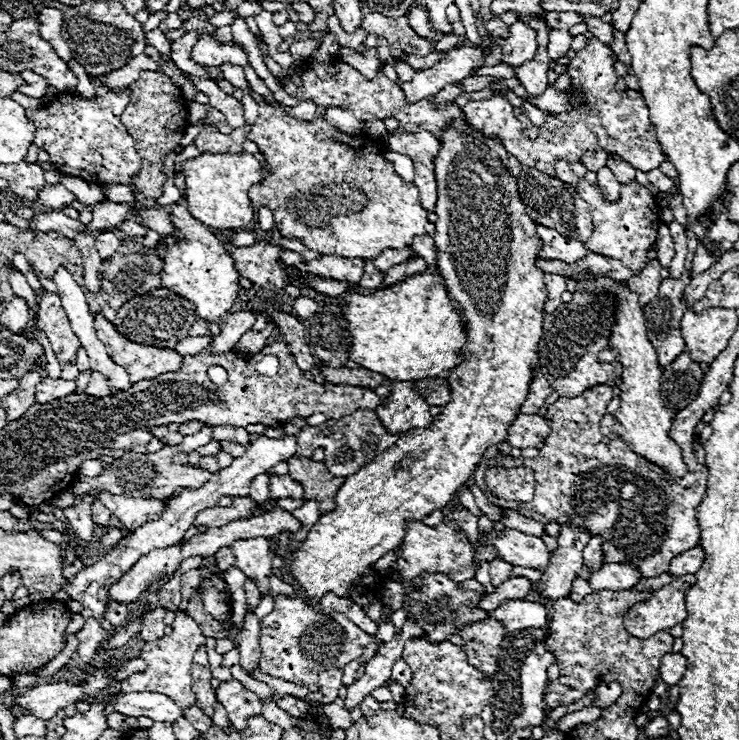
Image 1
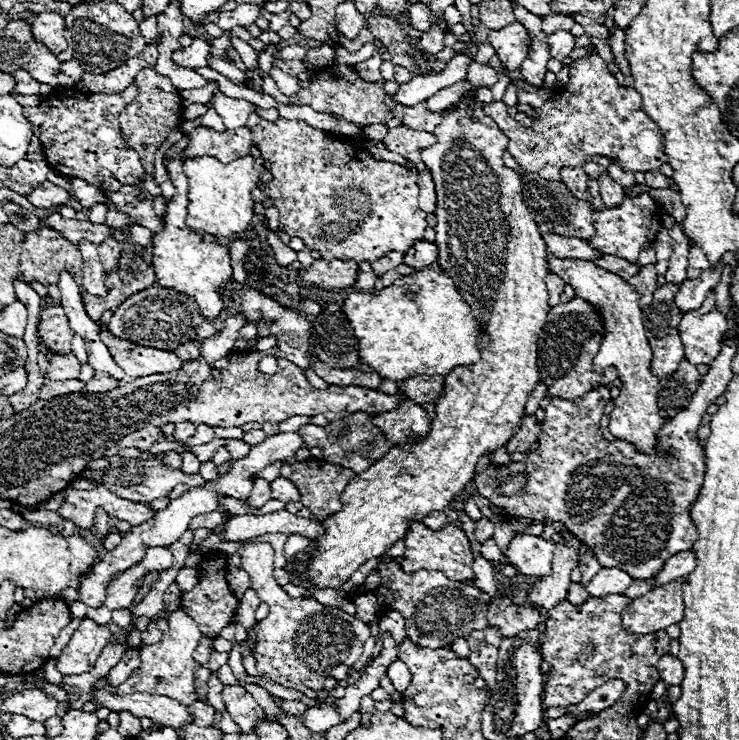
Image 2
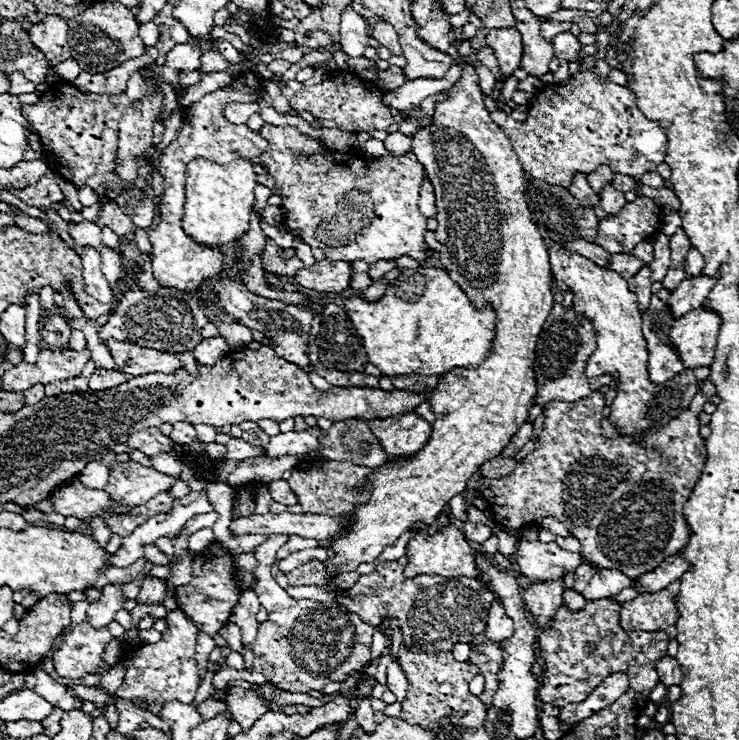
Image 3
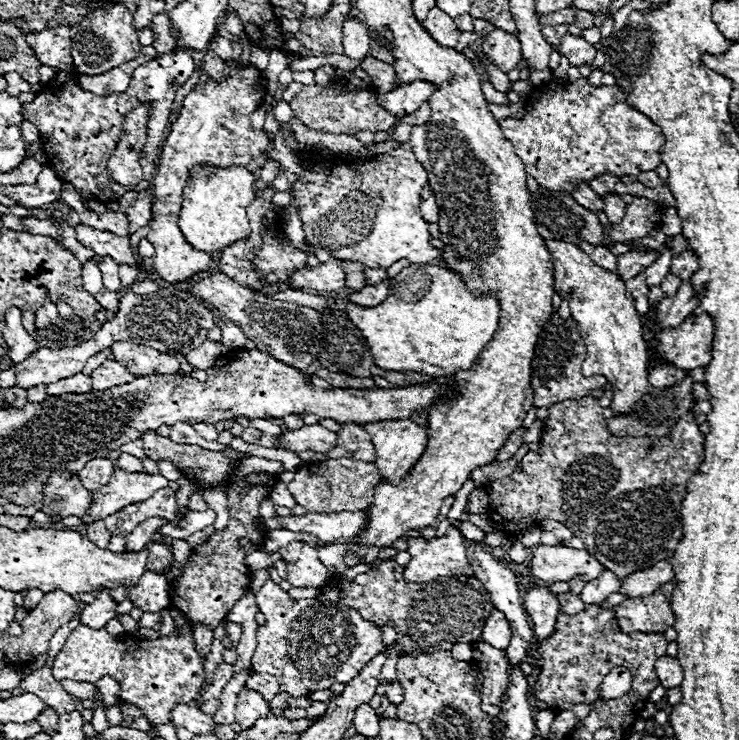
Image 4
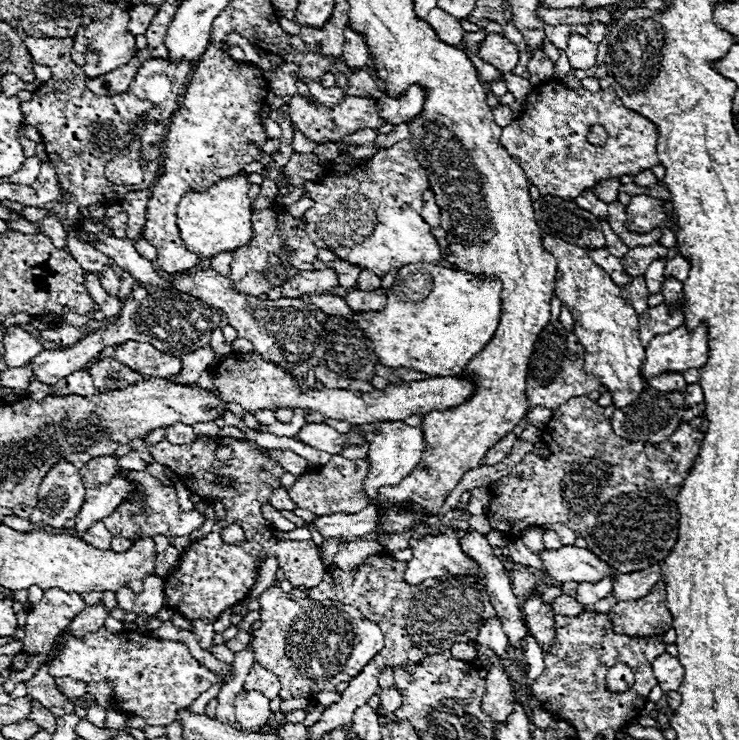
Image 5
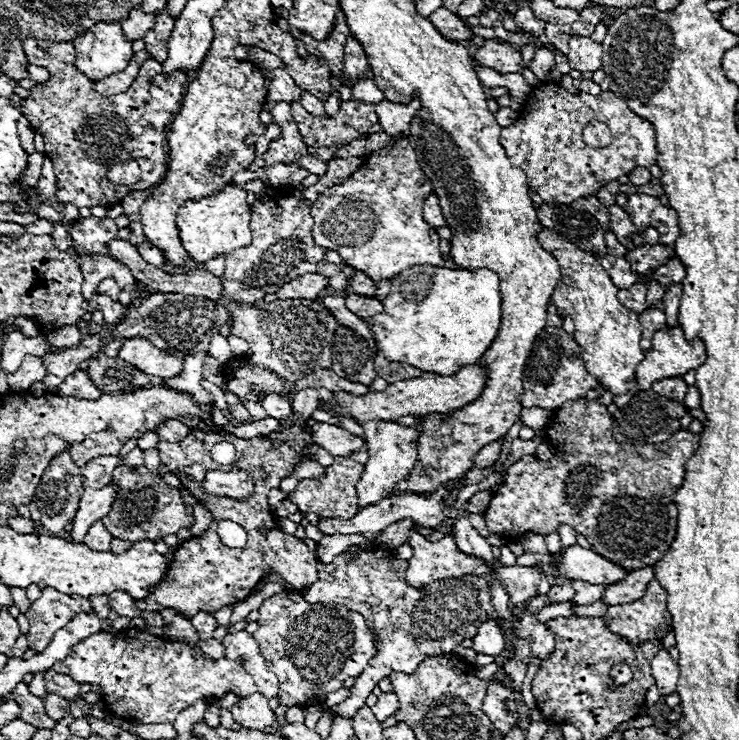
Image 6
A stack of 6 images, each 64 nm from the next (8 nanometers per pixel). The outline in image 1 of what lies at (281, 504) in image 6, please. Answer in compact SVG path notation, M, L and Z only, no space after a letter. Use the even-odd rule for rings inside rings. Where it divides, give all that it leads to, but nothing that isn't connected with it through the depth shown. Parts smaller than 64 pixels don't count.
M290 474L284 476L270 476L270 496L280 500L280 498L302 498L304 496L304 488L300 484L296 484L296 480L290 478Z

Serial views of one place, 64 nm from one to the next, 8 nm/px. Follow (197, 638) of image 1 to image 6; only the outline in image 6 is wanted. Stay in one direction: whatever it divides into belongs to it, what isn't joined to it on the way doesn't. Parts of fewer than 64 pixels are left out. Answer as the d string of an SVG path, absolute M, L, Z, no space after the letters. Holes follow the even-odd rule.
M134 628L120 630L118 634L100 630L88 636L88 640L78 642L64 660L58 660L52 666L52 670L66 674L80 684L100 684L104 690L102 704L106 712L126 720L138 720L142 724L174 722L176 716L198 698L220 698L226 690L232 690L236 696L260 692L268 698L276 698L280 686L278 678L268 672L252 634L246 630L228 634L222 646L226 650L226 658L206 662L194 658L190 646L182 642L164 640ZM242 658L246 660L244 666L240 664Z

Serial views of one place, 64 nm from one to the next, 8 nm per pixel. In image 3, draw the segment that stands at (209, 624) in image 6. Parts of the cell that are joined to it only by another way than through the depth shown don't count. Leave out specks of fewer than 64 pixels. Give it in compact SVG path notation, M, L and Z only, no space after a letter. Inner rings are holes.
M200 632L198 636L198 644L196 644L196 662L198 666L198 674L200 674L200 680L206 676L208 672L208 654L212 652L214 648L214 638L208 636L206 632Z

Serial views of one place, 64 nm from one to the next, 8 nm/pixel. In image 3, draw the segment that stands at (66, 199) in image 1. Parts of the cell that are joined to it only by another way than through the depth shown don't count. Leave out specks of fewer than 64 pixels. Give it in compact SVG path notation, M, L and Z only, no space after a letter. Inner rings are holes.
M48 172L36 186L32 188L24 188L20 192L16 192L14 188L6 188L10 192L14 192L20 200L24 200L28 206L36 206L36 208L50 208L56 202L64 202L64 194L56 184L56 176L54 172Z

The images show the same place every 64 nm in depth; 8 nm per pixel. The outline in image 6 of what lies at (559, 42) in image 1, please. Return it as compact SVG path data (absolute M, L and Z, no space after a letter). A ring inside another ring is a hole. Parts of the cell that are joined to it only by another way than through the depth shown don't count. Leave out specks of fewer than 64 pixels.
M586 36L570 38L570 52L566 54L568 64L580 72L596 72L602 68L602 46Z

